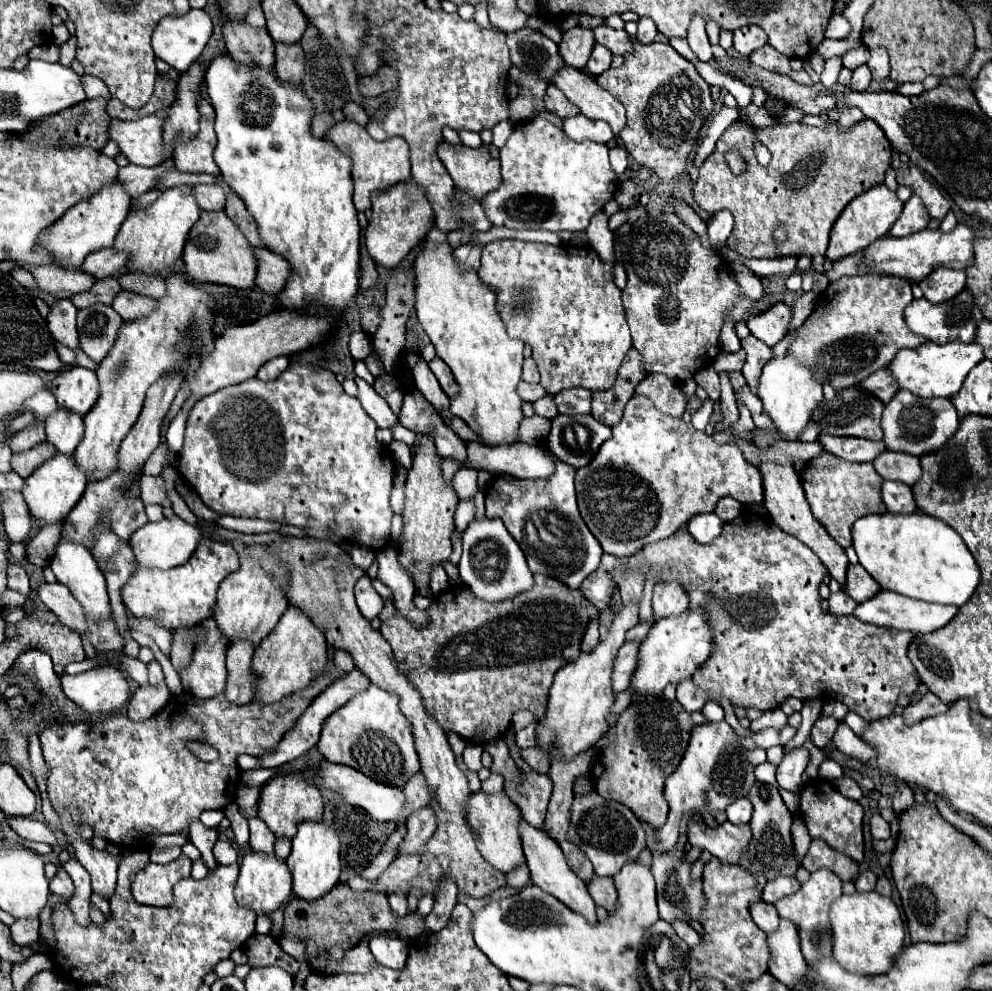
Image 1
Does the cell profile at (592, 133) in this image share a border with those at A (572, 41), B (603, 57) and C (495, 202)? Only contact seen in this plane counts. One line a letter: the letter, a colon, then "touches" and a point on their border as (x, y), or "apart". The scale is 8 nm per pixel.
A: apart
B: apart
C: touches (580, 141)

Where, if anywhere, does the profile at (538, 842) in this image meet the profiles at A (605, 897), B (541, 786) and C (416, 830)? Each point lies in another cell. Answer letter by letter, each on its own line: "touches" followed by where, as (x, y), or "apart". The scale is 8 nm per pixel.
A: touches (590, 895)
B: touches (530, 823)
C: apart

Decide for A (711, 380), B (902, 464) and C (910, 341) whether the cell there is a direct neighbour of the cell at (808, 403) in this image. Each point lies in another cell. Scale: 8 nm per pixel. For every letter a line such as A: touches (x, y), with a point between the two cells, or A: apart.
A: apart
B: apart
C: touches (805, 366)

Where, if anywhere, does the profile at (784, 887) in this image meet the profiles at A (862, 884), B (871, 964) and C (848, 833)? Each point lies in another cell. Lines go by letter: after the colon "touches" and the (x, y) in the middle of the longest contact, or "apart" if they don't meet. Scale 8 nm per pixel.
A: apart
B: apart
C: apart

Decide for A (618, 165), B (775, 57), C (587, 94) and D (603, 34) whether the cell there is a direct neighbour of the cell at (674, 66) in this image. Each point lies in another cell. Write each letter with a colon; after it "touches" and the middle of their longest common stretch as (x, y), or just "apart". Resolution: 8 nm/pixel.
A: touches (625, 149)
B: apart
C: touches (615, 99)
D: touches (633, 49)

